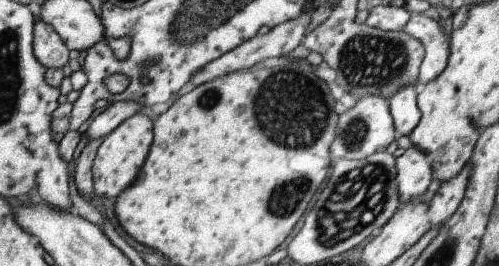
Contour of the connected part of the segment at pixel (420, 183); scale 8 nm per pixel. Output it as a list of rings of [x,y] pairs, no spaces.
[[[414,146],[395,158],[396,188],[400,204],[406,204],[424,194],[432,180],[430,161],[426,152]]]

